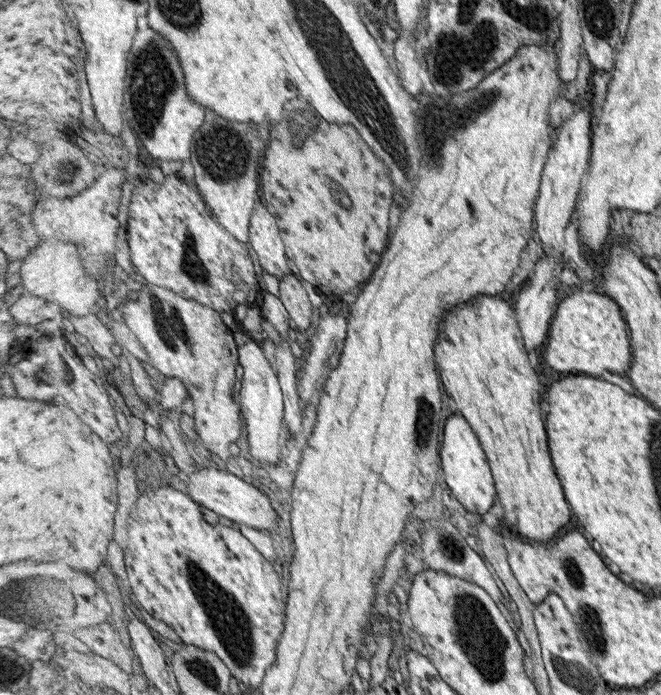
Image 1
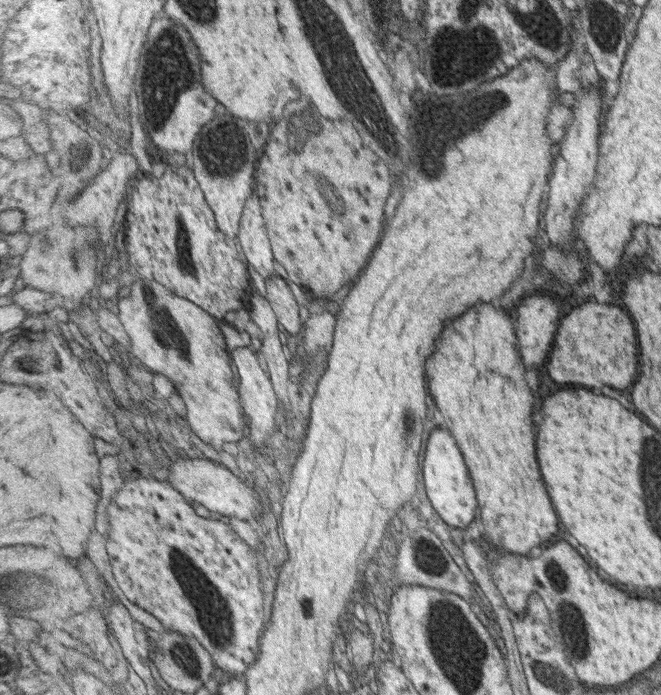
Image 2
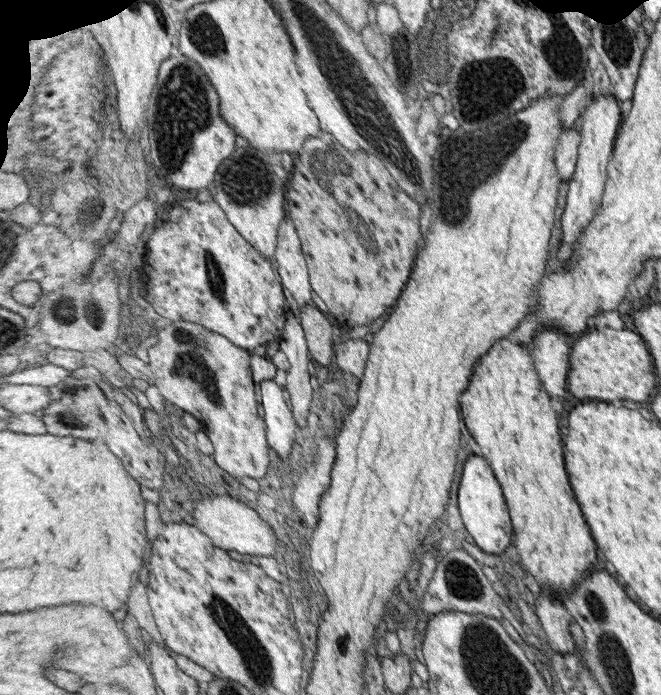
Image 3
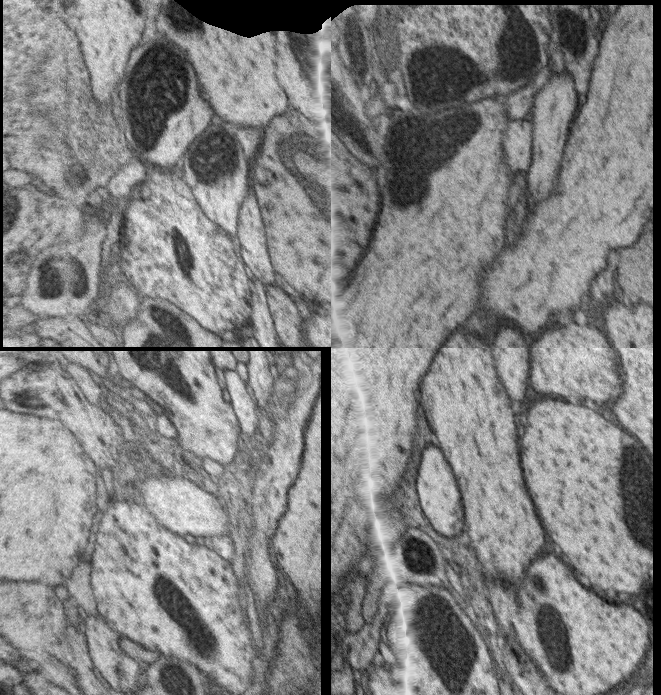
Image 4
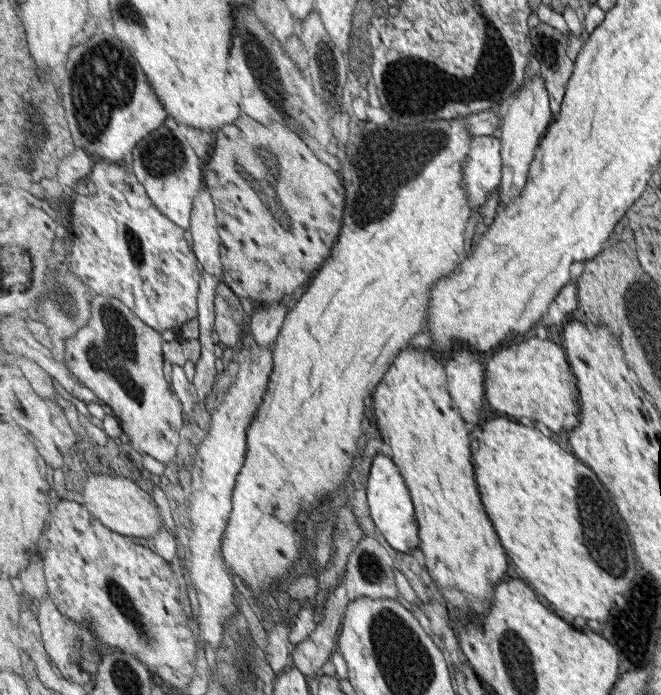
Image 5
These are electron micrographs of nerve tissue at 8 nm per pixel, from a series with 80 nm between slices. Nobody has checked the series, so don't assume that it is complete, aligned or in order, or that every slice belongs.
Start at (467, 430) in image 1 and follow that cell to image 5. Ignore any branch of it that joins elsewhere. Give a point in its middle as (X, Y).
(391, 503)

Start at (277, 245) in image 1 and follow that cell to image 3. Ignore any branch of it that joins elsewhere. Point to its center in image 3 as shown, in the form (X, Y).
(292, 264)

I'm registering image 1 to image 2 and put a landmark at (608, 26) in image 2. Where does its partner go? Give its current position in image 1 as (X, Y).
(595, 12)

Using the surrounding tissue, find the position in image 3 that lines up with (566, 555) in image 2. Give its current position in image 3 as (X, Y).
(609, 588)

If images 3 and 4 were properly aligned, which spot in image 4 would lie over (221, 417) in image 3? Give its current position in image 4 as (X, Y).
(190, 406)

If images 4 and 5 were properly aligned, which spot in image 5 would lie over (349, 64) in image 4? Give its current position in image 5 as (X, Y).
(324, 81)

